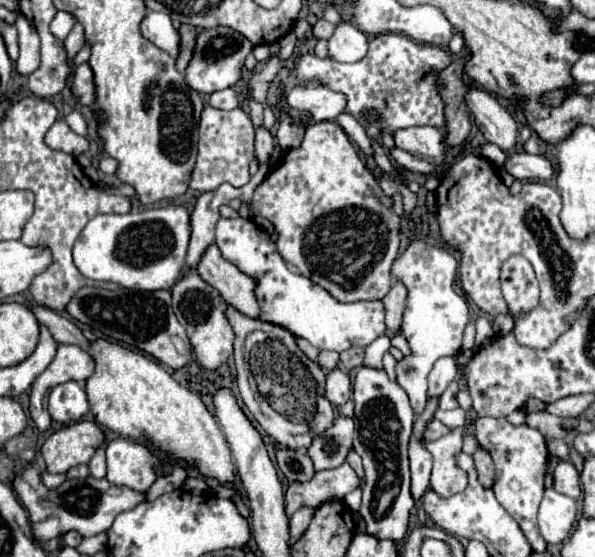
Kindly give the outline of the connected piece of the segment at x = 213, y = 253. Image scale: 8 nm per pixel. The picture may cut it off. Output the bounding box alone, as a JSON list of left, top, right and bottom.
[196,243,260,319]

